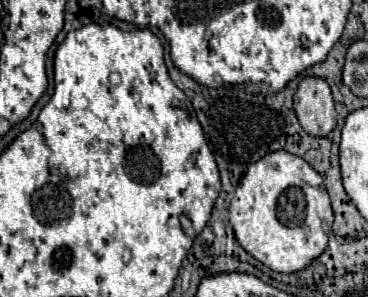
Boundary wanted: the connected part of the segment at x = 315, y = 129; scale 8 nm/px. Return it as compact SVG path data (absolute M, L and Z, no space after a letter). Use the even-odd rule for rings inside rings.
M304 76L294 94L294 112L310 136L328 136L336 126L330 86L324 78Z

